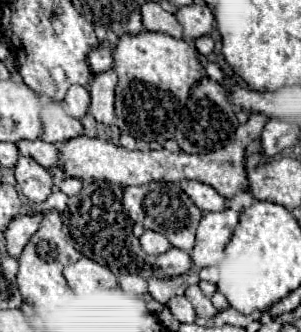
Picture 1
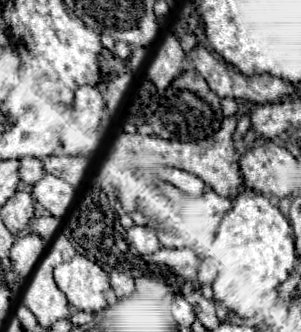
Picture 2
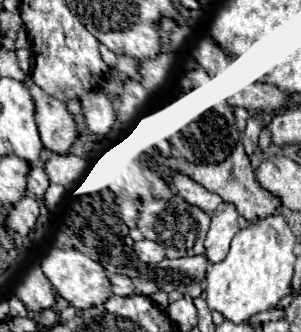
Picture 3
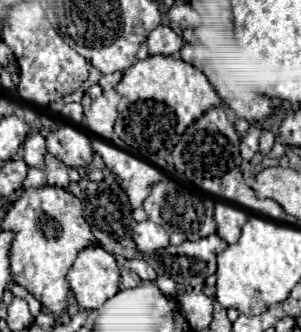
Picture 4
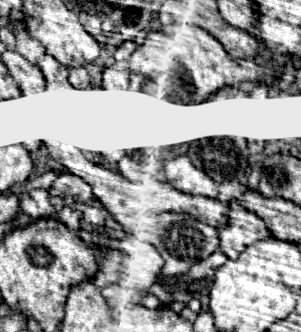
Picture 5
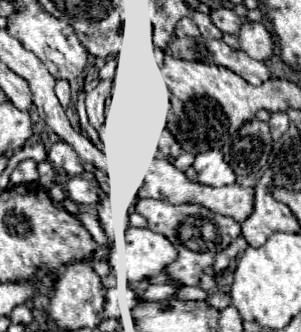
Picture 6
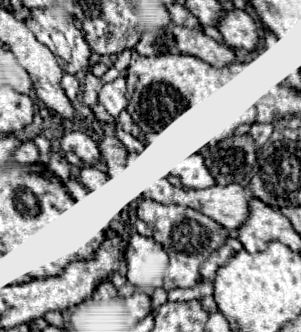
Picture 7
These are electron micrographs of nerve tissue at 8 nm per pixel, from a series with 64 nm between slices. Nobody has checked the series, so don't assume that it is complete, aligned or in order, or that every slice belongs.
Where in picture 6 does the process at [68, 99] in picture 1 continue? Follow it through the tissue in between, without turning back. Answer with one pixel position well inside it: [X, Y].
[63, 89]

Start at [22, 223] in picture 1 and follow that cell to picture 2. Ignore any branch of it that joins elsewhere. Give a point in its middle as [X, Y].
[27, 249]

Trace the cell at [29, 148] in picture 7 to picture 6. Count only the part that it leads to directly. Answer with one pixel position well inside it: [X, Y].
[26, 171]

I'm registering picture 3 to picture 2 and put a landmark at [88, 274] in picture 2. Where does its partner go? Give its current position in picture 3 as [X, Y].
[84, 269]

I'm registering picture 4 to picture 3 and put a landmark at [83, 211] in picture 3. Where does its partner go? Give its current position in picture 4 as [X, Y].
[103, 207]

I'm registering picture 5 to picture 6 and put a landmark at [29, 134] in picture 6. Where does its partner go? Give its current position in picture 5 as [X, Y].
[33, 167]

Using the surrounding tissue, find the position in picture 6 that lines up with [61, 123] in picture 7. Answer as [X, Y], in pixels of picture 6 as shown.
[56, 136]

